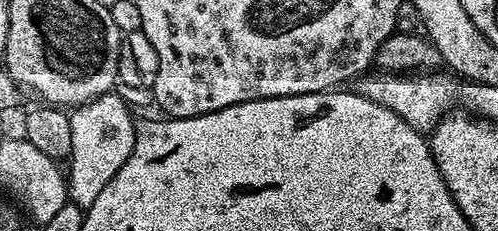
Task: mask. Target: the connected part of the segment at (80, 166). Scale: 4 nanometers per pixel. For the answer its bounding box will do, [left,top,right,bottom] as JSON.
[67,86,154,208]

